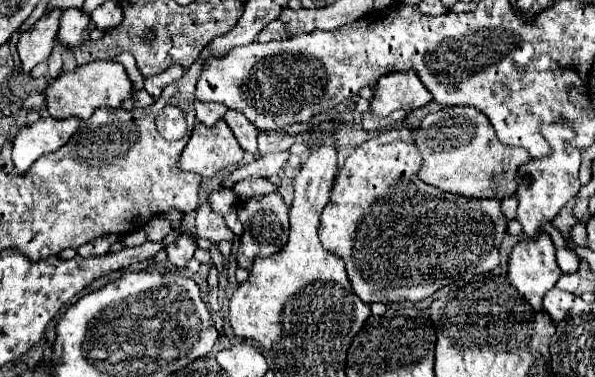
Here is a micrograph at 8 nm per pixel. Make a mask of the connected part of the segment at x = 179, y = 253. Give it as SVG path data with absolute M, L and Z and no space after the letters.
M181 235L175 243L167 245L167 249L165 249L165 251L167 251L167 259L169 259L175 267L185 269L187 261L193 257L193 251L195 251L195 247L197 247L195 241L197 241L195 235L193 235L193 239L191 239L189 235Z

